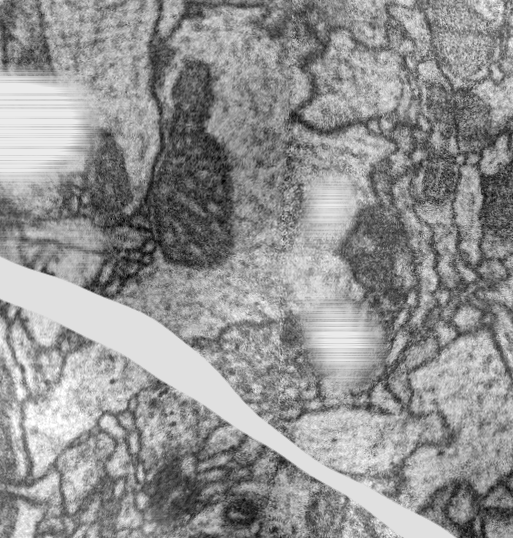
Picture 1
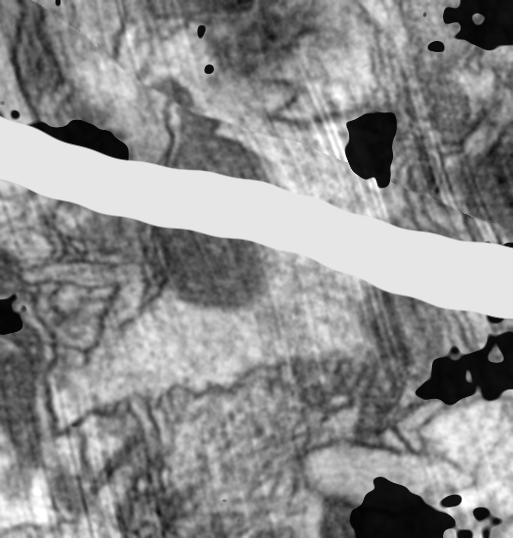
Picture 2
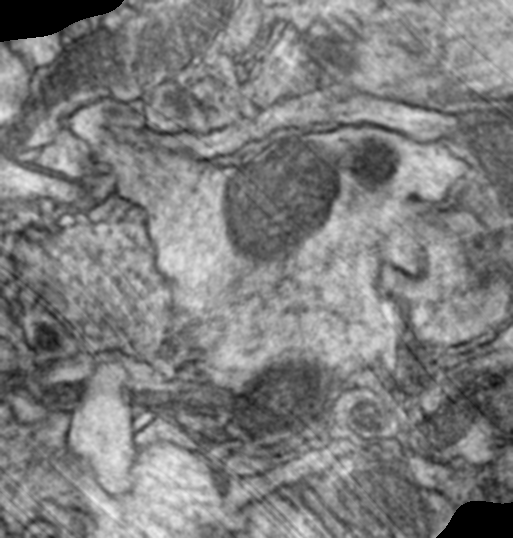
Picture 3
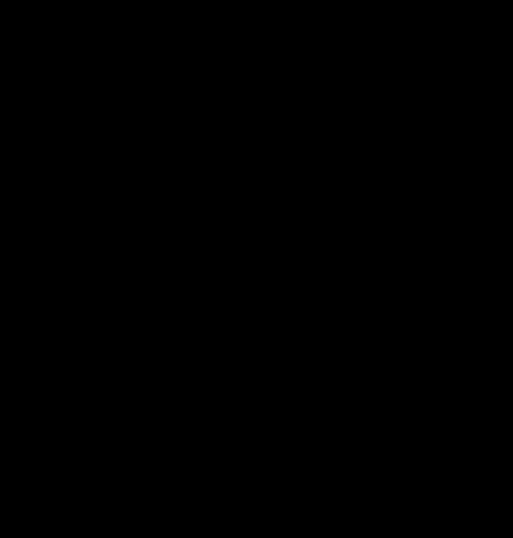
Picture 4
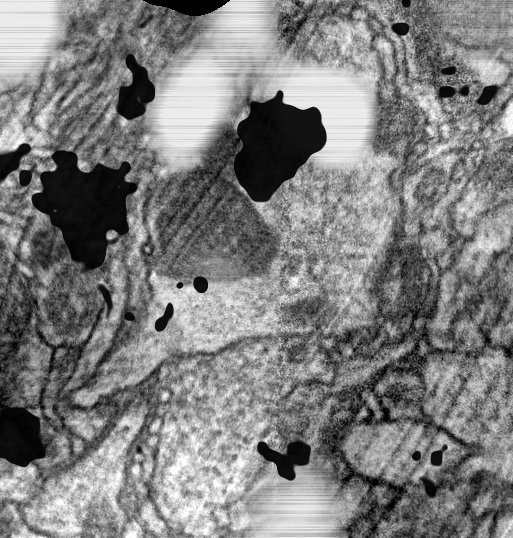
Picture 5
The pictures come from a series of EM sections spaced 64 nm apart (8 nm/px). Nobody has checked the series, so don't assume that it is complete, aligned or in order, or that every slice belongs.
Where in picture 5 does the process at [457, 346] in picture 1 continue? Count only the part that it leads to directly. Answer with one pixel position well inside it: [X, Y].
[478, 397]

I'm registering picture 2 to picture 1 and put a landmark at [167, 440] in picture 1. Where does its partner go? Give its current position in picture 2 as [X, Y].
[194, 457]

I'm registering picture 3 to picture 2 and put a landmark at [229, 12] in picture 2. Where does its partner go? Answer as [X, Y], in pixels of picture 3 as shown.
[495, 200]

